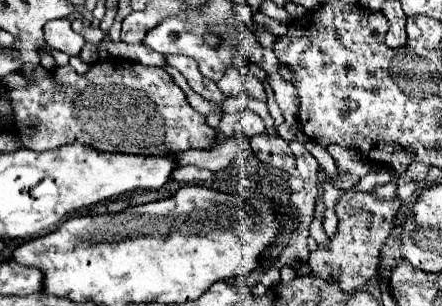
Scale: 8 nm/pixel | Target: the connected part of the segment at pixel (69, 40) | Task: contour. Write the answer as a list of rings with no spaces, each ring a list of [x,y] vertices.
[[[67,17],[47,21],[43,31],[45,31],[45,45],[59,49],[67,55],[77,55],[85,43],[85,39],[71,29],[71,21]]]

